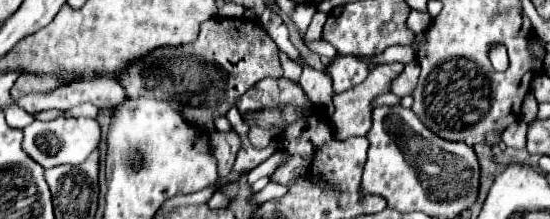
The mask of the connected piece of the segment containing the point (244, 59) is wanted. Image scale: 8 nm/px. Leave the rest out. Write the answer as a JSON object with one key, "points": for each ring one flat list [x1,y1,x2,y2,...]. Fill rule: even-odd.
{"points":[[212,18,202,22,196,42,178,48,156,48,142,60,126,66,126,70,120,68,118,72,120,74,116,74,116,80,130,96,148,96,150,80,158,82,160,88,180,86,184,90,180,94,180,102,186,120,196,120,192,114,198,112,198,126,212,130,214,120,218,116,226,116,248,88,252,88,262,78,280,78,282,66,274,40,260,24,248,18]]}

